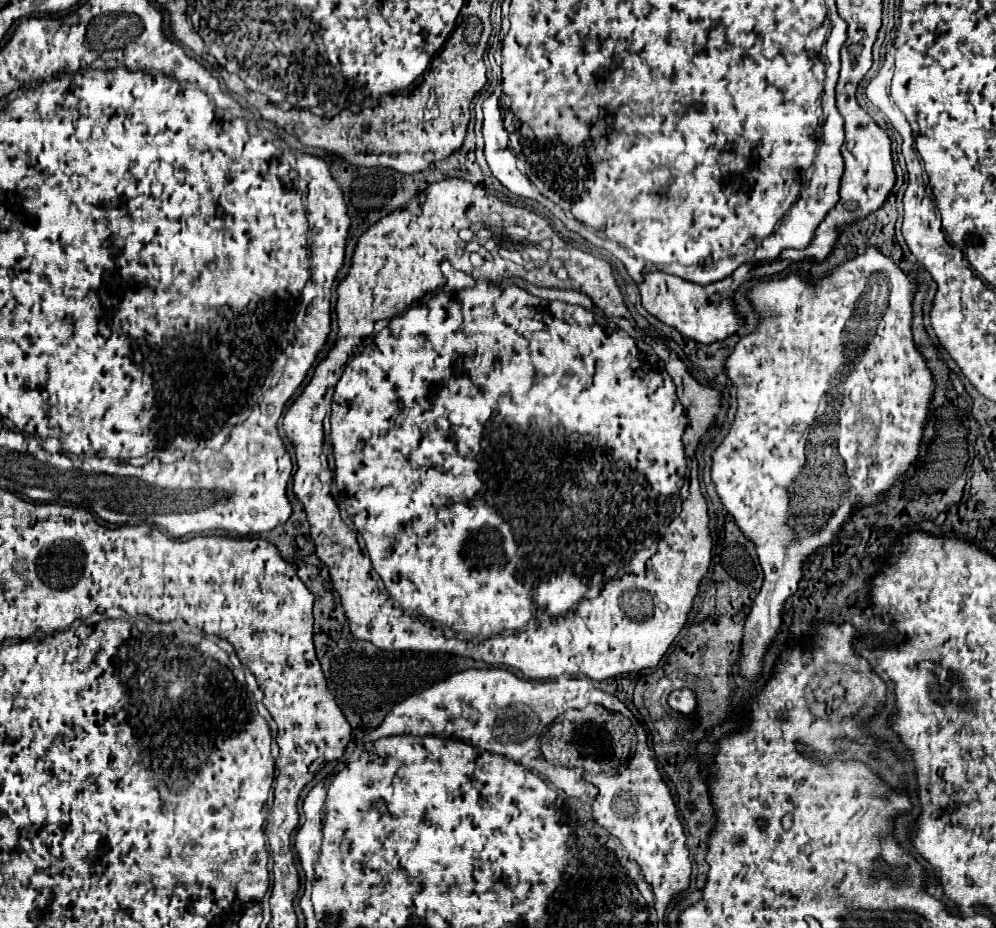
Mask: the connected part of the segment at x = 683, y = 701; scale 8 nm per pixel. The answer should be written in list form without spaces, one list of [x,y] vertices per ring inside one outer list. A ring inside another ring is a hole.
[[[682,689],[680,693],[674,693],[670,699],[668,699],[670,707],[684,713],[684,715],[692,715],[694,713],[694,707],[696,707],[696,697],[690,689]]]

